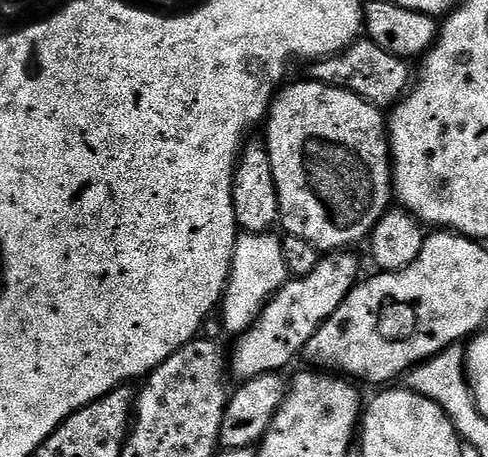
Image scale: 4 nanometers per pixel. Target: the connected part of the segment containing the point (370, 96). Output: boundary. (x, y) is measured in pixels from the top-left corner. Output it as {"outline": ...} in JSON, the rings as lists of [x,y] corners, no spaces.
{"outline":[[[357,39],[342,53],[314,62],[310,66],[310,76],[326,85],[332,85],[338,89],[348,89],[371,105],[391,107],[405,96],[412,84],[413,69],[412,66],[410,69],[407,65],[410,64],[404,58],[389,55],[389,51],[381,51],[381,47],[377,47],[377,43],[366,39]]]}

